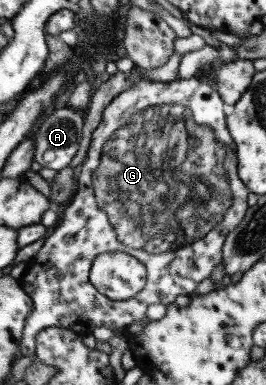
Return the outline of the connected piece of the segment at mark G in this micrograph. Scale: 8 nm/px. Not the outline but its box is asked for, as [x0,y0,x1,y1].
[19,76,250,356]

